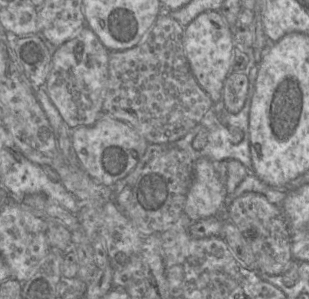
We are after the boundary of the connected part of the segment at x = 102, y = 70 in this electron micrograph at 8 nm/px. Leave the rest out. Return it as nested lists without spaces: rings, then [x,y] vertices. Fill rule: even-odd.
[[[85,25],[53,54],[52,69],[46,83],[47,94],[69,128],[92,126],[103,113],[109,78],[109,53],[98,36]]]

